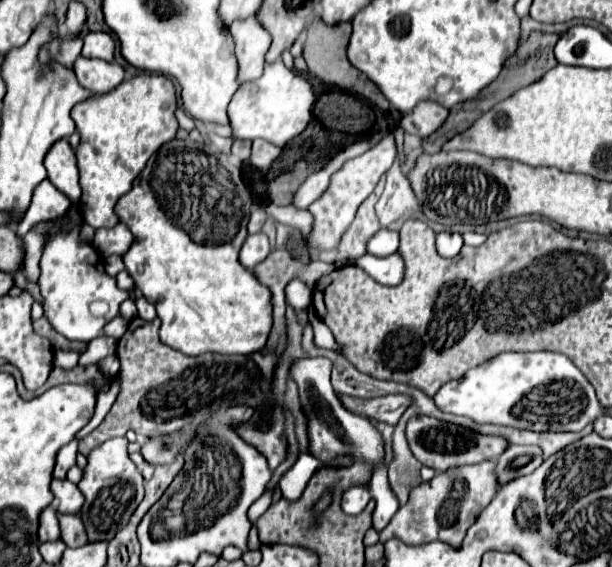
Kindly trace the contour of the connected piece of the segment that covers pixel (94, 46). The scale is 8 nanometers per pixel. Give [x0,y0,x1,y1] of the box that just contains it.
[80,33,114,61]

